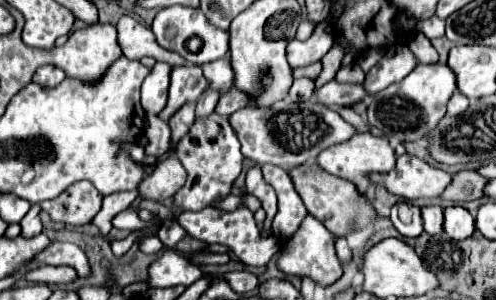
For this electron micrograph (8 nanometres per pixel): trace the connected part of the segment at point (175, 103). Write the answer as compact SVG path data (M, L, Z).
M177 65L171 69L171 87L167 107L159 113L163 121L169 121L177 109L189 101L197 101L199 95L207 89L207 79L197 65Z

